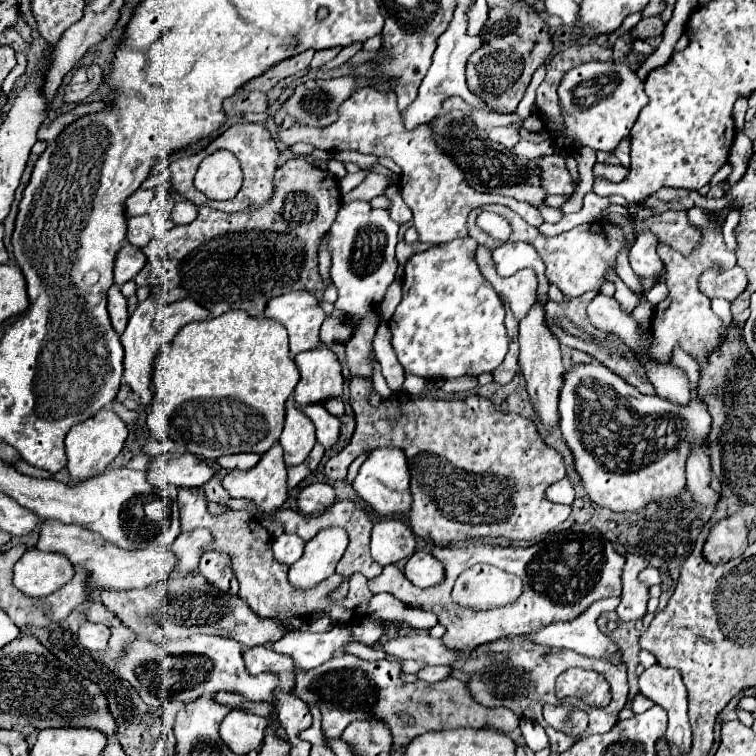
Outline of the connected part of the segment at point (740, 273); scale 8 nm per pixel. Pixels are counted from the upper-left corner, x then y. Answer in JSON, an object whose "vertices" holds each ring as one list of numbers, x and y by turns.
{"vertices":[[714,266,702,274,698,284,702,294,706,294,708,298,718,296,718,298,726,298,728,302,740,296,746,290,746,286,748,286,748,278,740,266,734,266,730,270,720,270,718,266]]}

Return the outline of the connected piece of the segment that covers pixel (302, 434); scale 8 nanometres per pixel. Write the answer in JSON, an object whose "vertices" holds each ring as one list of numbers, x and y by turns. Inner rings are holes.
{"vertices":[[296,406,286,408,286,424,284,424,284,432,280,436,280,444,284,448,286,466,302,464,316,444,314,424]]}

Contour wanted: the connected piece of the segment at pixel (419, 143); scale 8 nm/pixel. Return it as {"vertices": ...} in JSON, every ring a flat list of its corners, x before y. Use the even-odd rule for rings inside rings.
{"vertices":[[362,90,358,96,350,96,338,108,338,120,328,128,312,128,294,124,288,130,280,132,280,142,292,146,296,142,308,142,314,148,322,148,328,152,340,150,356,150,362,154,374,156,390,156,402,170,400,174,400,194,406,206,412,210,412,226,418,232,420,242,434,242,444,244,456,238,468,236,466,220,470,210,480,208,484,204,504,204,522,216,530,226,540,226,544,222,538,208,530,206,528,202,518,202,514,198,498,196,498,194,478,194,474,192,460,172,460,168,440,152,436,146,430,126,418,126,412,132,406,132,402,124,400,112,396,112,396,96,392,92,378,92,378,90],[422,220,424,220,424,236,422,236]]}

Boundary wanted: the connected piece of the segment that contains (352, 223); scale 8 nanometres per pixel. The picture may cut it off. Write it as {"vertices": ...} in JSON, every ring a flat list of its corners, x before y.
{"vertices":[[352,200,348,204,340,206,340,212,328,230,330,236,330,278,338,290,338,300,334,302,334,308,340,308,348,314,348,318,354,324,354,336,346,342,346,360,352,376,372,376,372,364,370,364,370,352,372,352,372,340,378,328,380,320,380,304,384,300,386,288,396,278,396,236,398,236,398,224,390,220,388,210,376,210,370,206,370,202,364,200]]}

